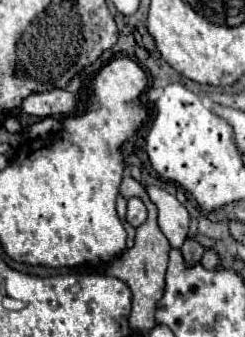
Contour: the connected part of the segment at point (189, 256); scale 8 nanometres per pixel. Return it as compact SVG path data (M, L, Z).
M187 237L185 243L183 243L183 247L181 247L181 251L183 251L185 263L187 263L187 265L193 265L193 263L197 263L197 261L201 259L201 255L203 255L203 245L201 245L195 237Z

